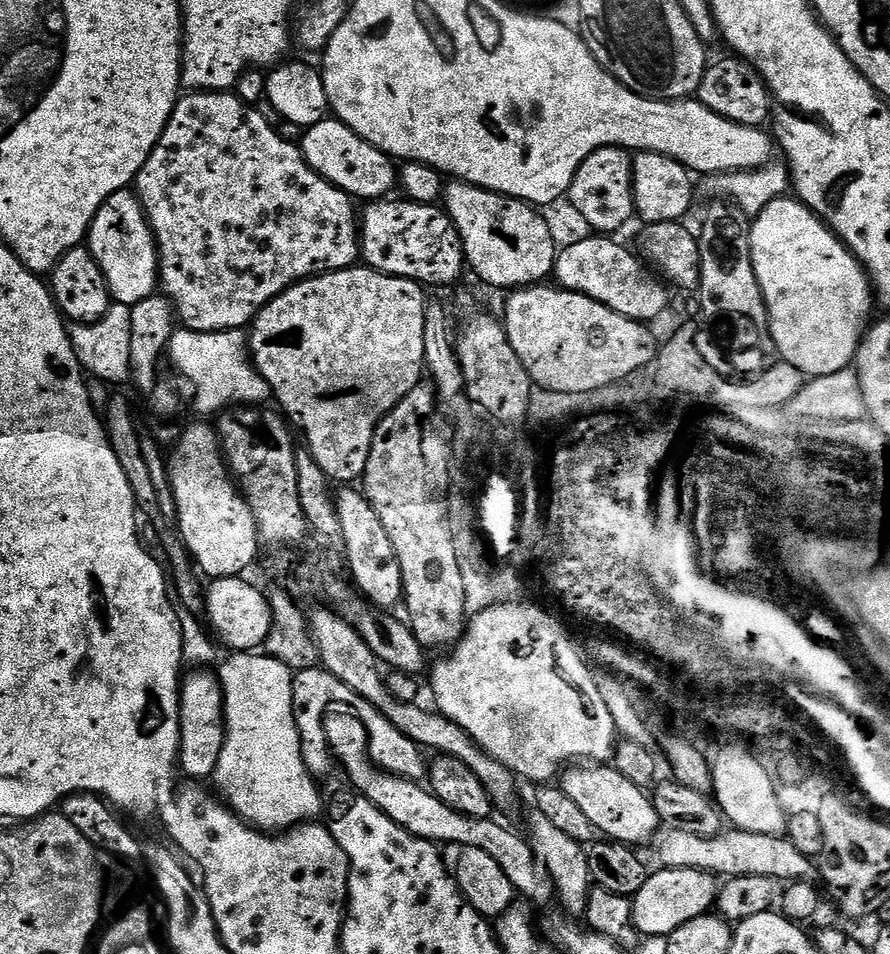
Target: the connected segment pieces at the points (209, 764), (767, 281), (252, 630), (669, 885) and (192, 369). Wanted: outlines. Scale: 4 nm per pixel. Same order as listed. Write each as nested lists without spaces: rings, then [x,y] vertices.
[[[196,670],[181,683],[180,755],[178,766],[192,780],[209,779],[217,768],[225,740],[224,696],[219,679],[212,673]]]
[[[779,198],[770,202],[751,221],[750,227],[748,238],[754,274],[768,308],[768,324],[775,351],[784,355],[781,356],[783,363],[794,366],[808,378],[847,369],[855,361],[865,327],[864,319],[874,309],[872,281],[856,255],[819,216],[795,198]]]
[[[231,576],[230,578],[222,578],[221,580],[212,580],[206,588],[206,617],[212,623],[211,631],[214,633],[215,639],[221,645],[223,643],[228,650],[233,653],[249,652],[255,653],[257,650],[263,649],[266,638],[270,634],[272,626],[272,611],[270,610],[270,602],[267,595],[263,591],[259,592],[254,585],[248,581],[248,578]]]
[[[660,868],[649,875],[646,886],[631,897],[632,921],[641,937],[664,936],[686,926],[694,918],[713,911],[718,891],[717,877],[710,872],[699,872],[689,868]]]
[[[181,327],[170,338],[166,352],[168,356],[172,355],[173,366],[192,383],[196,391],[194,408],[204,415],[201,417],[215,417],[229,406],[264,406],[269,403],[267,400],[273,399],[271,386],[252,362],[248,336],[241,329],[192,332],[189,328]]]

